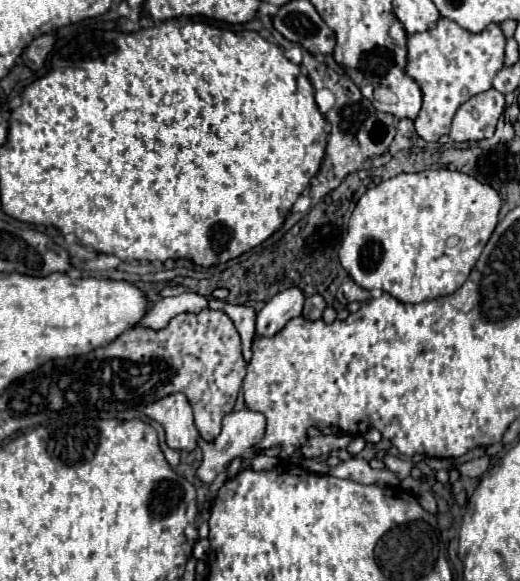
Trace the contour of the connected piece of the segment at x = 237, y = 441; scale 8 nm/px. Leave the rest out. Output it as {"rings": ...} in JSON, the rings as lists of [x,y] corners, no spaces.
{"rings":[[[249,408],[239,410],[239,412],[231,412],[223,418],[223,428],[221,434],[213,440],[213,442],[206,442],[199,440],[198,446],[203,448],[203,464],[197,470],[197,476],[205,482],[211,484],[215,480],[215,476],[237,456],[249,458],[255,456],[255,444],[261,442],[261,438],[265,436],[265,416],[261,412],[253,412]]]}

